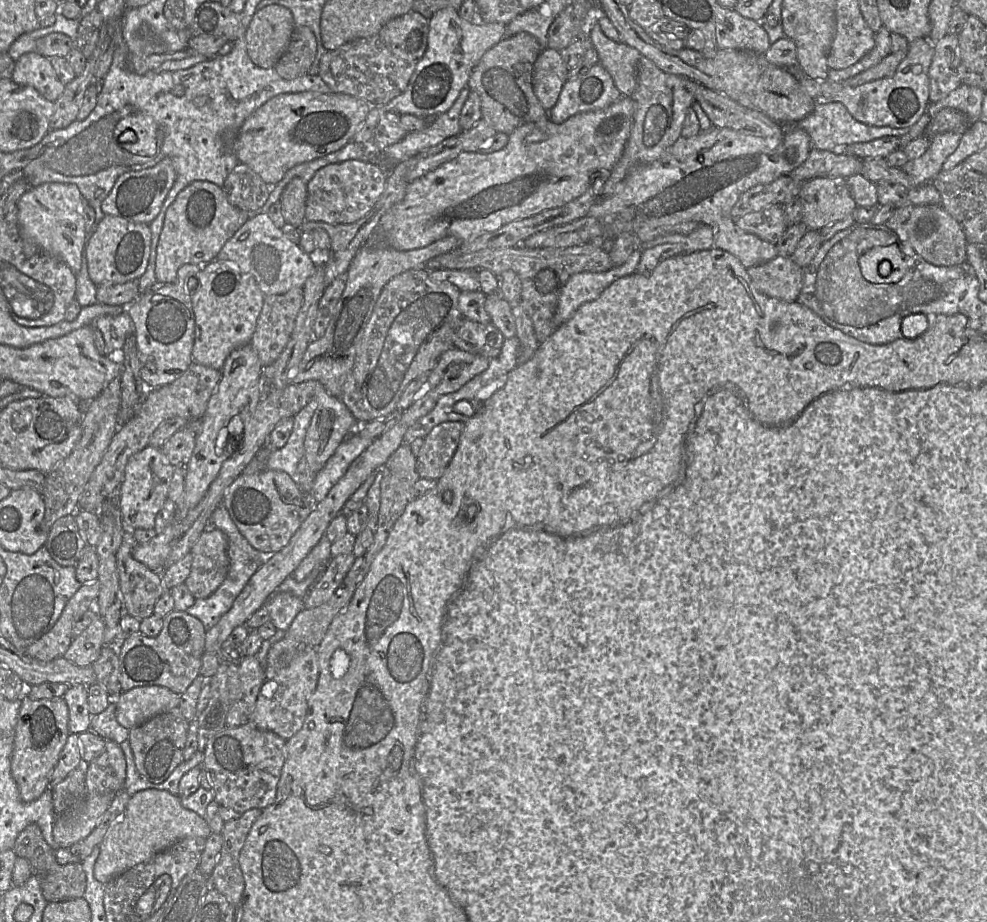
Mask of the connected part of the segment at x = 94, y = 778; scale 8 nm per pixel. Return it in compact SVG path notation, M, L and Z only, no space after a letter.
M106 740L104 752L88 764L87 795L118 793L124 790L125 780L125 755L119 744Z

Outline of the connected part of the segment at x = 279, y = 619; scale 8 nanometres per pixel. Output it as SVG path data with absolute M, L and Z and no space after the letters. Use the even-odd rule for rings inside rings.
M274 592L263 606L270 615L270 622L286 632L299 612L304 609L304 600L288 592Z

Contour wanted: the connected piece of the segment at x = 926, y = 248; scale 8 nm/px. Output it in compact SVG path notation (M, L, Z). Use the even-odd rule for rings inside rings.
M908 205L899 208L886 223L901 240L908 240L914 250L935 266L957 266L967 262L967 239L961 225L941 205Z

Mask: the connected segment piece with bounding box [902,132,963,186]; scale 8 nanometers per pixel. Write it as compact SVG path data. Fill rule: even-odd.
M946 132L931 137L926 152L903 166L903 171L912 178L915 186L926 184L942 171L943 164L956 151L962 136Z

